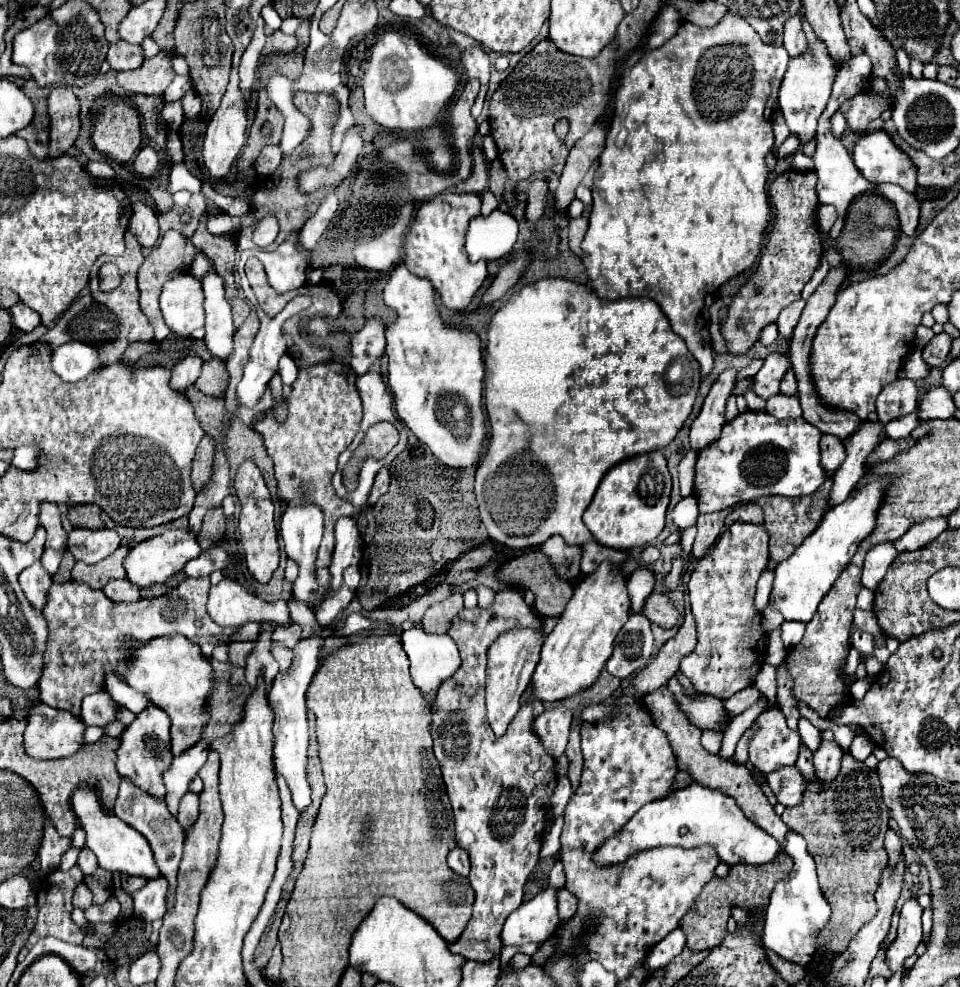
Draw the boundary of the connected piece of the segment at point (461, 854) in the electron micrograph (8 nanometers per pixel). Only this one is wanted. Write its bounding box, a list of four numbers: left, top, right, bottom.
[448,848,470,876]

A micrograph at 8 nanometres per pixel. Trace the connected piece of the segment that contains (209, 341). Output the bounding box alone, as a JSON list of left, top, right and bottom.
[202,264,234,360]

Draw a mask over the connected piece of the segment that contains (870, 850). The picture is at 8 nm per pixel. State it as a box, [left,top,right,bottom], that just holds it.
[781,746,888,958]

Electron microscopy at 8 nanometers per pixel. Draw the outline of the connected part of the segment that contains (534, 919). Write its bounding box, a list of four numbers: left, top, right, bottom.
[502,886,560,946]

